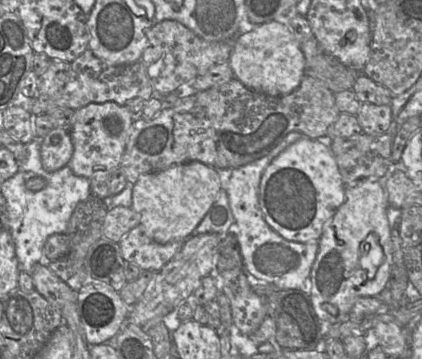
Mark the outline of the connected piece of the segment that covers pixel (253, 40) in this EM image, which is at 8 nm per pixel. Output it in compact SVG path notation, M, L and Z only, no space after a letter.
M271 21L235 37L235 46L228 59L234 78L246 87L268 96L284 96L297 89L306 74L305 58L291 29Z

